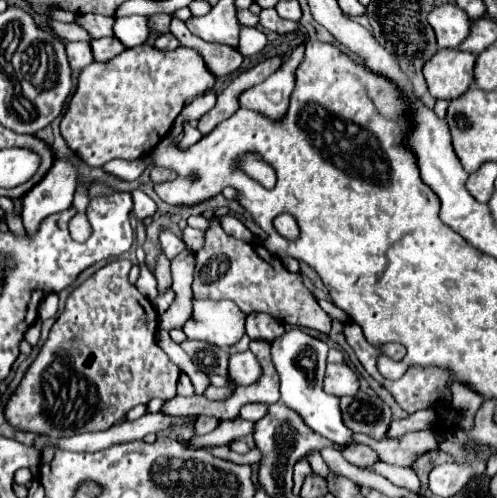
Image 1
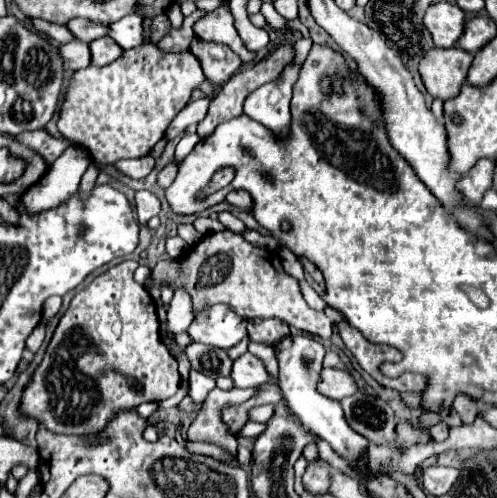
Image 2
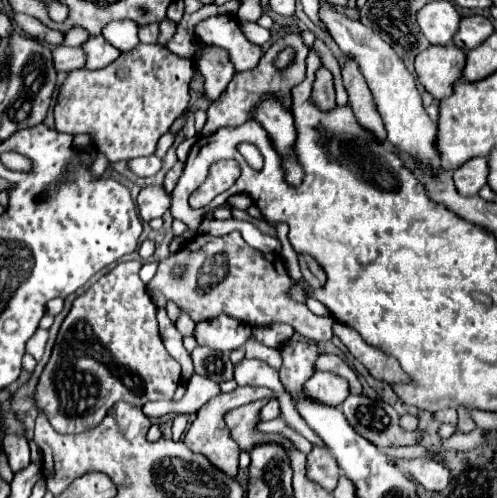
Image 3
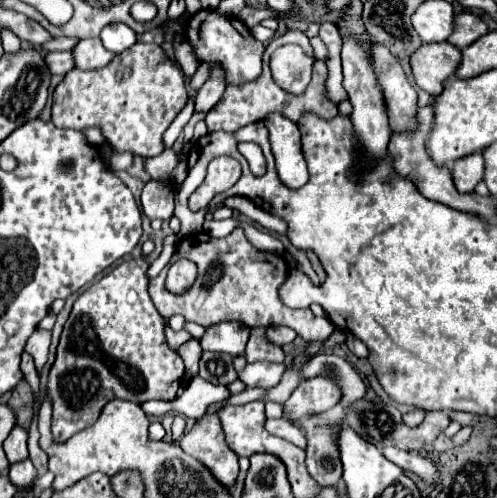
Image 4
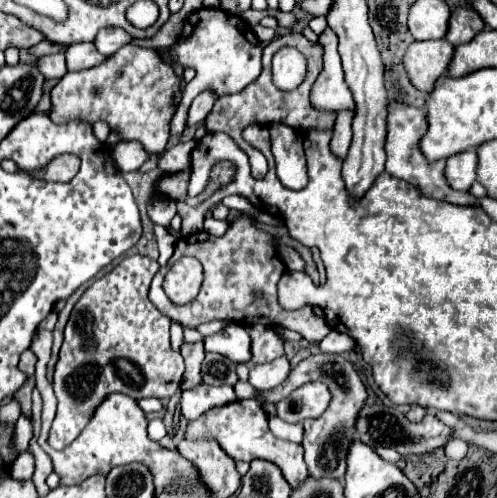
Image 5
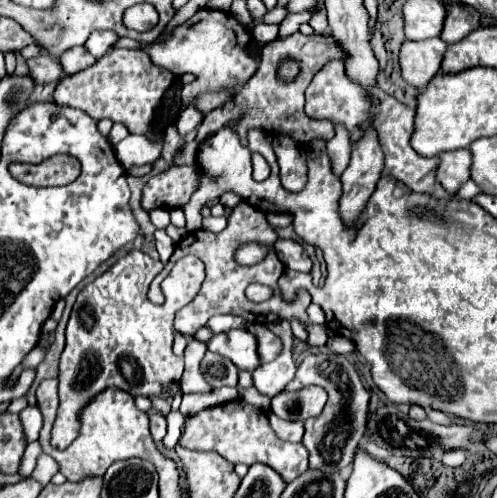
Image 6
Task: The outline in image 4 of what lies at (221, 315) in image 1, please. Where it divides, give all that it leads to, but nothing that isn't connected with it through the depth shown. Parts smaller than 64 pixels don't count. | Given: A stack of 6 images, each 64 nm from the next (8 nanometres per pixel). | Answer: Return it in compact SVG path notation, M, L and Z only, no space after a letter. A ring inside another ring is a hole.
M218 322L206 328L200 344L204 350L224 352L230 356L244 354L246 342L250 336L250 328L240 322Z

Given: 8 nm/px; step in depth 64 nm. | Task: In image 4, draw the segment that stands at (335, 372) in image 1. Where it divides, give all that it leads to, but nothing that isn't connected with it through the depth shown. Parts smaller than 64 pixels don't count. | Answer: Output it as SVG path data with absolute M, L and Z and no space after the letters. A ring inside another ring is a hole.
M314 376L292 392L292 396L284 402L284 414L290 414L294 420L302 420L312 416L312 412L322 414L336 406L342 400L340 386L326 376Z

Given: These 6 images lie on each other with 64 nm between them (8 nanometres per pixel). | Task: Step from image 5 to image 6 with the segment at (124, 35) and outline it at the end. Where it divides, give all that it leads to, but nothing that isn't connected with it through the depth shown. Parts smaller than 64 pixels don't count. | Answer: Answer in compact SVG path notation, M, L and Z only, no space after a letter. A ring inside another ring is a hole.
M96 30L86 42L88 52L92 52L96 58L102 58L108 50L114 48L114 44L120 40L120 36L112 30Z

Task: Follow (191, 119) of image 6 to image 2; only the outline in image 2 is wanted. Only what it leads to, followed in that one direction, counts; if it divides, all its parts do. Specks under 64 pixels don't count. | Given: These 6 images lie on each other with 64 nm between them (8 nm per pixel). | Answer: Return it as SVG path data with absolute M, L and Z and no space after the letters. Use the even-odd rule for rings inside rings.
M192 40L190 42L190 50L200 60L206 78L214 86L220 86L226 80L230 80L230 76L242 66L240 56L236 56L224 44L214 44L214 42L204 42L204 40Z

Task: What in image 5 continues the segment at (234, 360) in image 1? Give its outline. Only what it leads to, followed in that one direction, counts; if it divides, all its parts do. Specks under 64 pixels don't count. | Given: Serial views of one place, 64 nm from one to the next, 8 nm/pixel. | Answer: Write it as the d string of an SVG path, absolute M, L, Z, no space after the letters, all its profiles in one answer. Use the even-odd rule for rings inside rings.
M284 356L274 362L268 362L268 364L256 364L248 374L248 382L256 390L270 390L270 388L282 384L286 380L288 372L290 372L290 362Z

